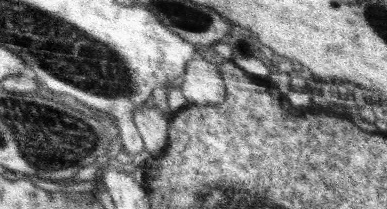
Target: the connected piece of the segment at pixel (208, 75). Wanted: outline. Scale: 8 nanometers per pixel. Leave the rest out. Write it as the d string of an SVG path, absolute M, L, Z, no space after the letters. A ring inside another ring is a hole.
M198 57L187 65L178 86L183 96L194 105L218 105L226 97L219 67L205 61L204 57Z

